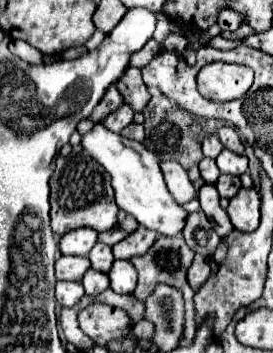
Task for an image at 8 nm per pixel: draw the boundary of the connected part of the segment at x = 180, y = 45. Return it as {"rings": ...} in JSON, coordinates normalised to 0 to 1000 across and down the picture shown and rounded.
{"rings":[[[630,88],[619,91],[615,105],[597,116],[582,136],[590,142],[626,142],[634,147],[648,147],[663,153],[674,144],[674,136],[689,125],[689,108],[667,96],[641,96]]]}

